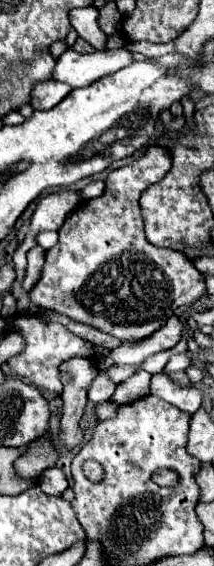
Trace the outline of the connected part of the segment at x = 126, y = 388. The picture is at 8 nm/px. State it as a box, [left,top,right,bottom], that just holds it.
[112,370,152,406]

